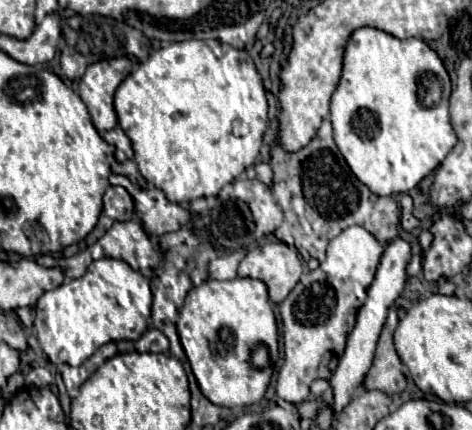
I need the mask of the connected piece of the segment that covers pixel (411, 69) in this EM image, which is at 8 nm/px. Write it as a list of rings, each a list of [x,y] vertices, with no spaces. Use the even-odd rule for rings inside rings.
[[[374,27],[356,29],[346,43],[342,77],[330,99],[334,141],[352,173],[376,195],[408,193],[414,189],[442,163],[456,143],[456,133],[448,115],[448,97],[450,77],[446,67],[436,51],[422,39],[396,39]]]

